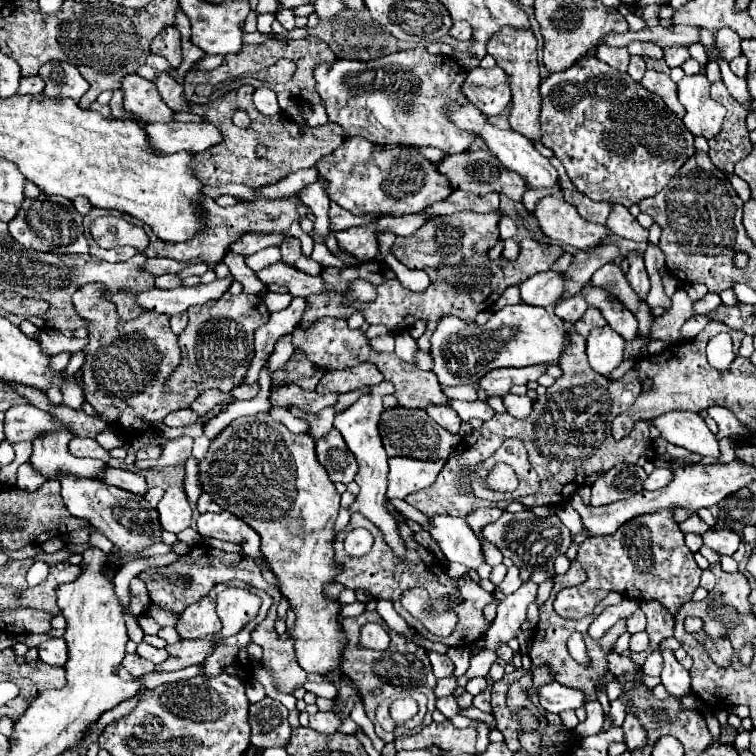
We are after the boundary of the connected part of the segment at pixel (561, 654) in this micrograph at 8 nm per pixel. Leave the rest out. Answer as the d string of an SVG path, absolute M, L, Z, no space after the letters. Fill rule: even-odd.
M573 562L571 568L569 568L565 574L555 576L555 580L553 580L555 584L553 584L553 590L551 590L551 598L539 608L539 618L541 618L541 620L539 620L537 628L533 630L531 648L529 648L529 658L531 658L531 662L533 662L533 668L535 668L535 666L543 666L543 664L547 664L549 670L551 670L551 674L553 674L553 680L557 680L559 684L563 684L563 686L567 686L567 688L581 690L583 696L585 696L585 702L589 702L589 700L595 700L595 684L597 684L599 676L603 676L603 674L607 672L605 656L613 650L615 640L625 632L625 620L617 622L617 626L611 628L601 640L591 640L589 634L587 634L589 624L591 624L591 622L593 622L593 620L595 620L595 618L597 618L607 606L611 606L611 604L619 604L619 602L621 602L623 596L621 596L621 594L615 594L615 592L611 592L607 598L603 598L603 600L597 604L595 614L587 616L585 620L577 620L577 622L573 622L573 620L563 620L563 618L559 618L557 612L553 610L553 600L555 600L557 592L563 590L563 588L567 588L567 586L571 586L571 584L581 584L581 582L585 582L585 580L587 580L587 576L585 576L585 572L579 568L579 562ZM573 632L581 632L581 634L583 634L583 638L585 638L585 646L587 646L589 664L579 664L579 662L575 662L575 660L569 656L569 652L567 652L567 640L569 640L569 636L571 636Z

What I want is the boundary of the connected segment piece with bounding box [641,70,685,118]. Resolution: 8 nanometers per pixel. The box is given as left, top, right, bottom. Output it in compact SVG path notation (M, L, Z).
M647 70L645 76L641 78L641 86L645 90L649 90L651 94L661 96L661 100L669 106L669 110L673 110L679 118L685 116L685 108L677 100L677 84L669 78L669 74L655 72L655 70Z

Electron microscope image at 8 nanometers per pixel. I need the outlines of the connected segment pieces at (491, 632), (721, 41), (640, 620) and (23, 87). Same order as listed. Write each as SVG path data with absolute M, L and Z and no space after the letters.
M527 580L517 592L507 596L499 608L497 608L497 618L487 630L485 646L489 650L497 650L501 644L507 644L511 638L515 638L517 630L521 624L527 620L527 608L537 596L537 584Z
M731 28L717 30L715 46L717 46L719 54L707 54L707 62L717 60L717 56L723 56L723 60L731 62L733 58L737 58L741 54L741 40L739 40L739 36Z
M637 608L629 618L627 618L627 632L635 634L635 632L643 632L645 630L645 614L641 608Z
M23 76L19 82L19 92L23 94L39 94L43 92L45 82L39 76Z

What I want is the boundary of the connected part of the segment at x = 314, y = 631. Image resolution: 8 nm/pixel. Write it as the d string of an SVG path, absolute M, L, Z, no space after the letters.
M263 412L263 414L255 414L255 416L243 416L243 418L237 418L233 420L227 428L221 430L221 434L211 440L209 448L207 448L207 454L199 460L199 484L203 488L203 492L207 492L213 502L217 502L221 508L225 506L227 512L235 514L237 518L241 518L245 524L249 524L259 536L261 536L261 556L263 560L267 562L269 570L277 576L277 582L279 582L279 590L281 594L287 598L289 602L289 608L293 608L295 612L295 624L293 628L289 630L289 638L295 640L295 656L297 656L297 662L299 666L305 670L305 672L315 672L315 674L321 674L321 676L327 676L335 670L341 670L343 668L343 652L345 652L345 646L347 646L347 636L343 632L343 626L341 626L341 604L337 600L333 600L331 596L327 596L323 592L323 586L325 584L331 584L335 582L335 576L341 572L339 564L335 564L335 548L333 548L333 542L335 542L335 518L337 518L337 512L339 512L339 492L335 490L335 484L329 480L327 476L327 470L317 462L317 455L315 451L315 440L311 438L308 433L291 434L281 422L277 422L269 412Z

